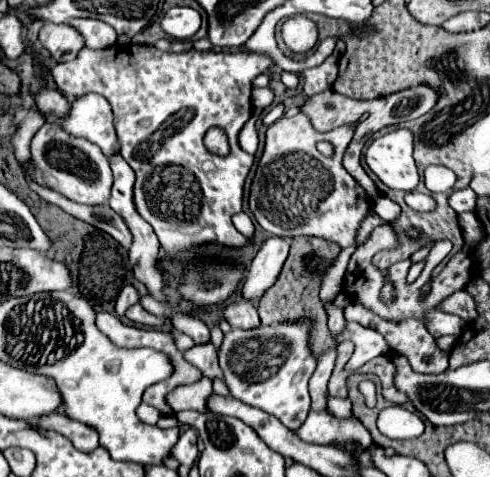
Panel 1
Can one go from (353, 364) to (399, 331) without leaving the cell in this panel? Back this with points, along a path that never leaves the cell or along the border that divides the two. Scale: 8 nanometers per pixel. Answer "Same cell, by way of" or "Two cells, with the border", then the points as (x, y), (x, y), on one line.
Two cells, with the border (346, 322), (356, 322), (361, 324), (361, 326), (379, 332), (387, 341), (390, 352)

